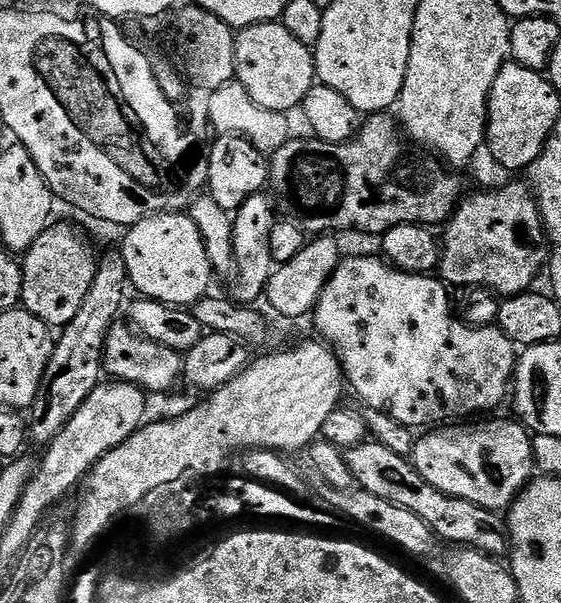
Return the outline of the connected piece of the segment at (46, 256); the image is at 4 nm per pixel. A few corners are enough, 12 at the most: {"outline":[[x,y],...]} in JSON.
{"outline":[[49,224],[22,257],[20,305],[49,327],[78,314],[98,253]]}

